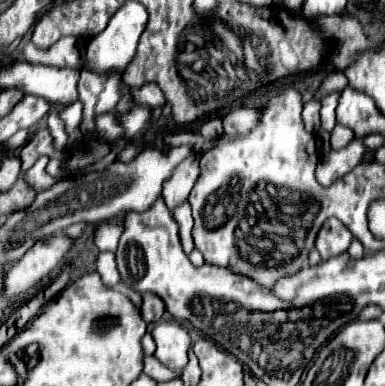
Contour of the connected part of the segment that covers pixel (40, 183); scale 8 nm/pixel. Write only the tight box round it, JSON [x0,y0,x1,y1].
[25,156,57,192]

